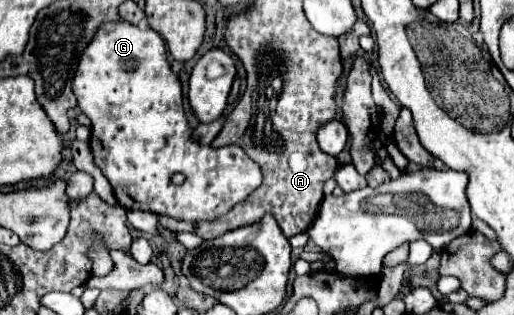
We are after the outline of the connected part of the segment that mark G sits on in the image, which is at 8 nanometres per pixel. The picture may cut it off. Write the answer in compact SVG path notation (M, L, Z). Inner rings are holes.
M119 20L97 30L93 42L89 42L77 66L73 92L81 112L91 118L95 128L95 132L91 128L89 140L95 162L111 182L115 198L125 210L167 214L171 218L189 222L213 222L227 214L237 202L245 200L261 184L259 164L247 158L239 146L225 146L215 150L213 146L197 144L191 138L193 128L187 124L181 80L171 70L163 38L151 28L139 28ZM175 172L183 172L187 176L181 186L171 182Z

